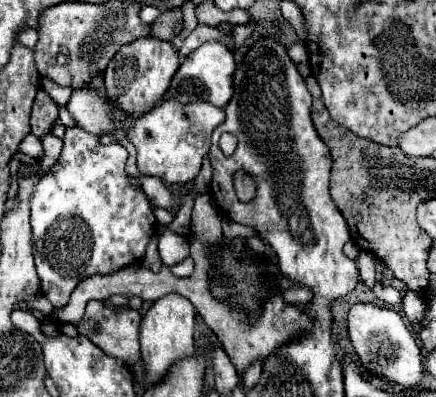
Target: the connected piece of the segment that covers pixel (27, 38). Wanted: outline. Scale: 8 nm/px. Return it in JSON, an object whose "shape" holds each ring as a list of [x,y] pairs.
{"shape":[[[25,27],[25,29],[21,29],[21,31],[17,33],[17,39],[19,39],[19,43],[23,43],[25,47],[33,49],[35,43],[37,43],[37,31],[35,31],[33,27]]]}

